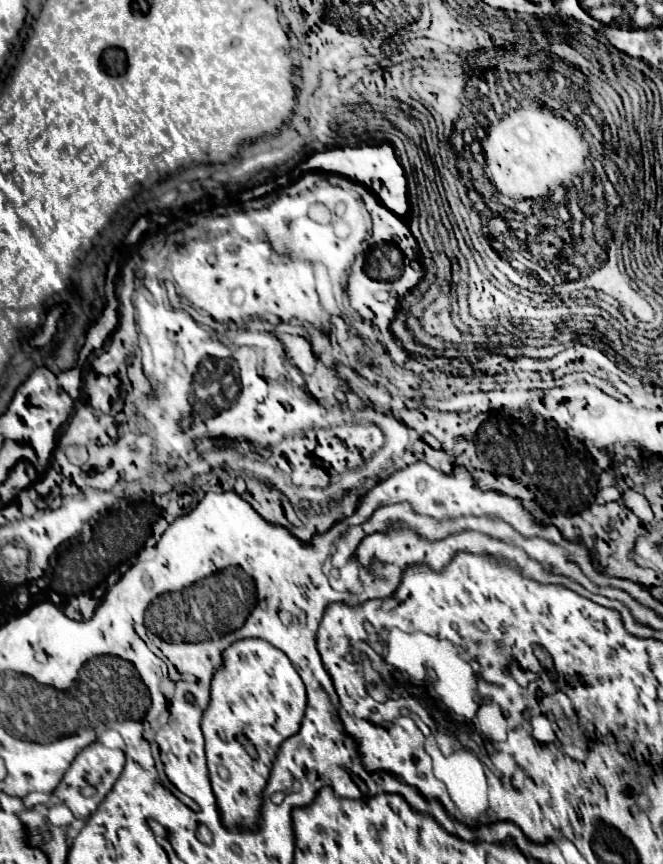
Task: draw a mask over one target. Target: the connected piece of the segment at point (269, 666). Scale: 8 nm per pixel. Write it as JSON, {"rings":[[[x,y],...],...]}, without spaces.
{"rings":[[[245,638],[233,642],[223,652],[223,664],[213,674],[211,680],[211,702],[203,714],[201,730],[205,736],[205,754],[209,766],[211,786],[223,816],[223,824],[233,828],[255,828],[259,820],[259,806],[261,806],[261,792],[267,784],[271,764],[279,746],[295,736],[301,728],[301,720],[307,708],[307,694],[301,676],[293,668],[291,660],[273,644],[261,638]]]}

